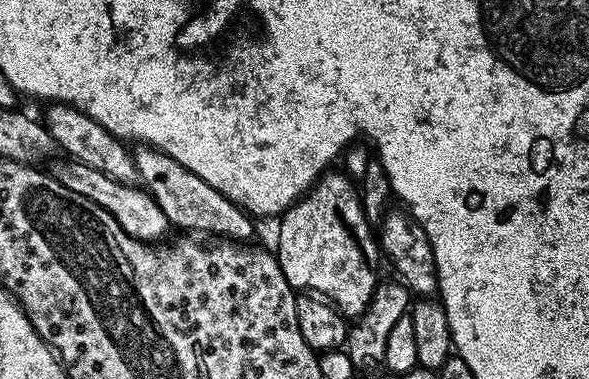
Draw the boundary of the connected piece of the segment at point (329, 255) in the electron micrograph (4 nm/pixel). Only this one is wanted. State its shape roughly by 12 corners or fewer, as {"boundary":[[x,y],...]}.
{"boundary":[[325,173],[285,210],[274,253],[292,289],[355,320],[378,238],[355,181]]}

